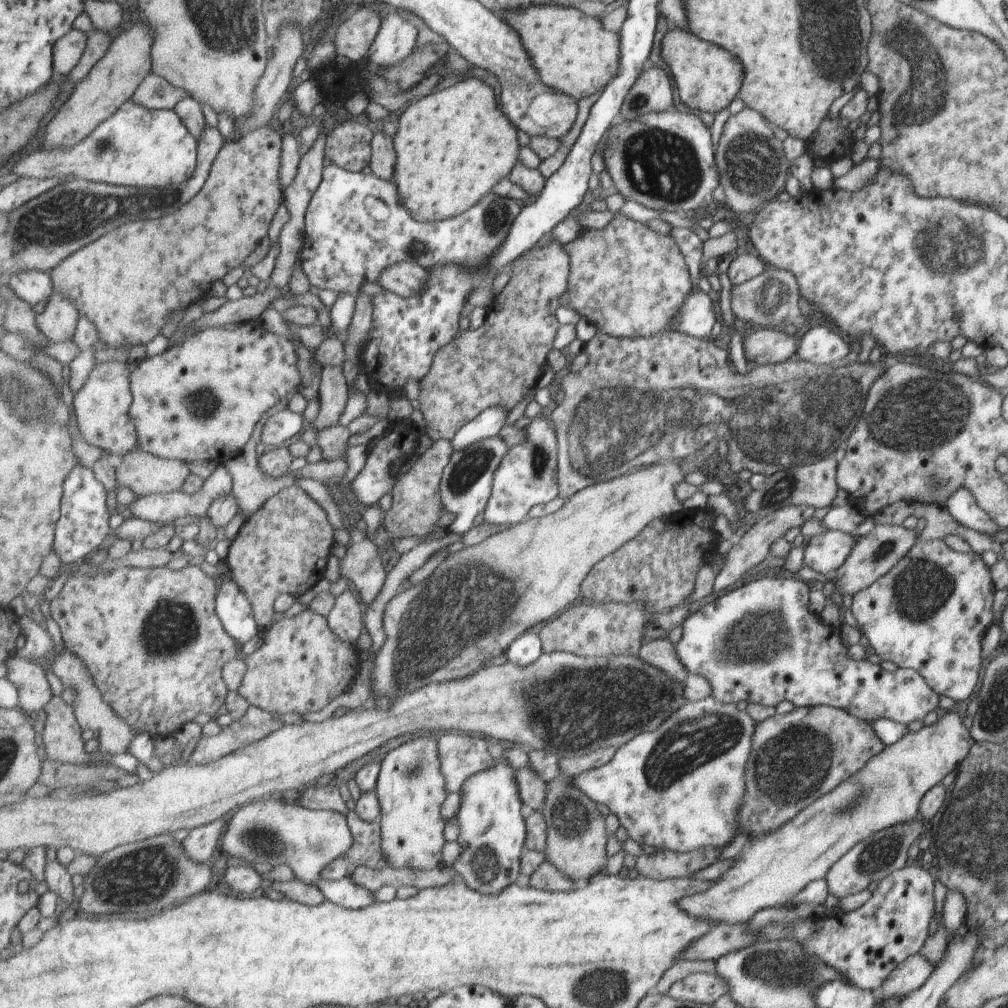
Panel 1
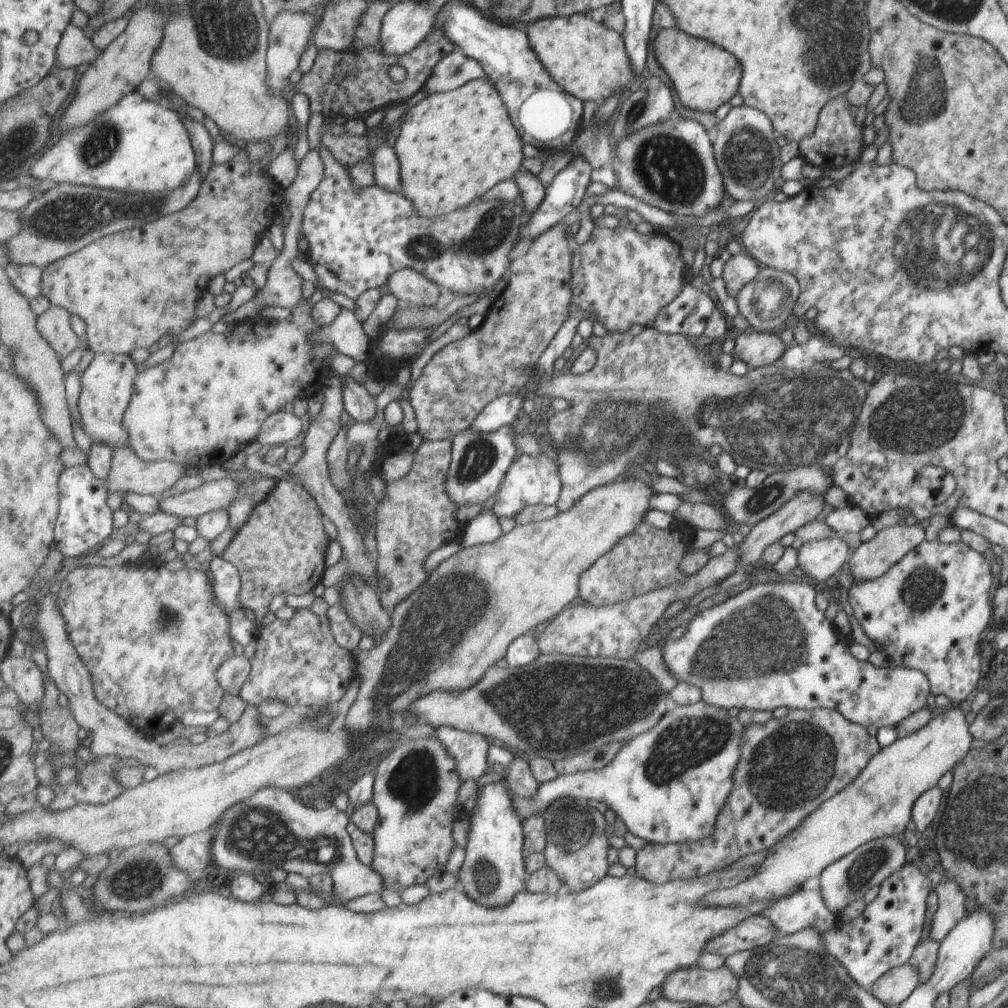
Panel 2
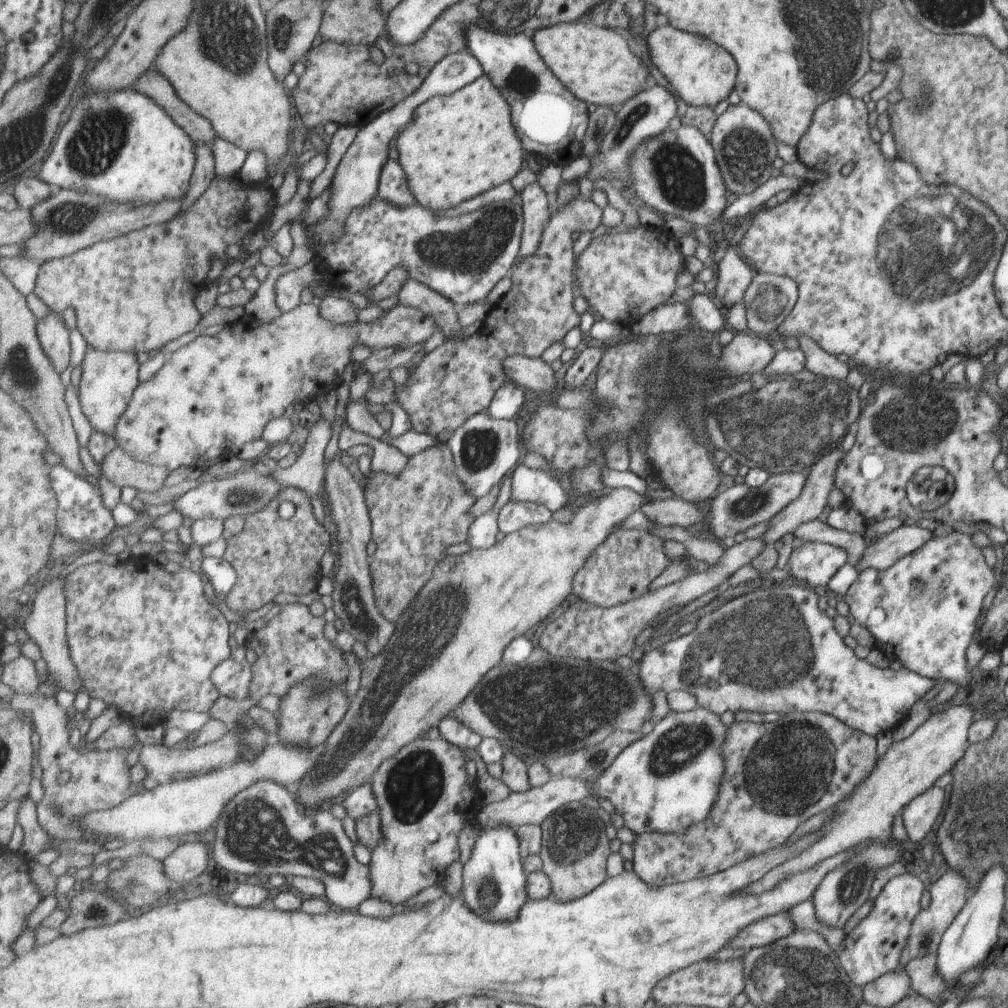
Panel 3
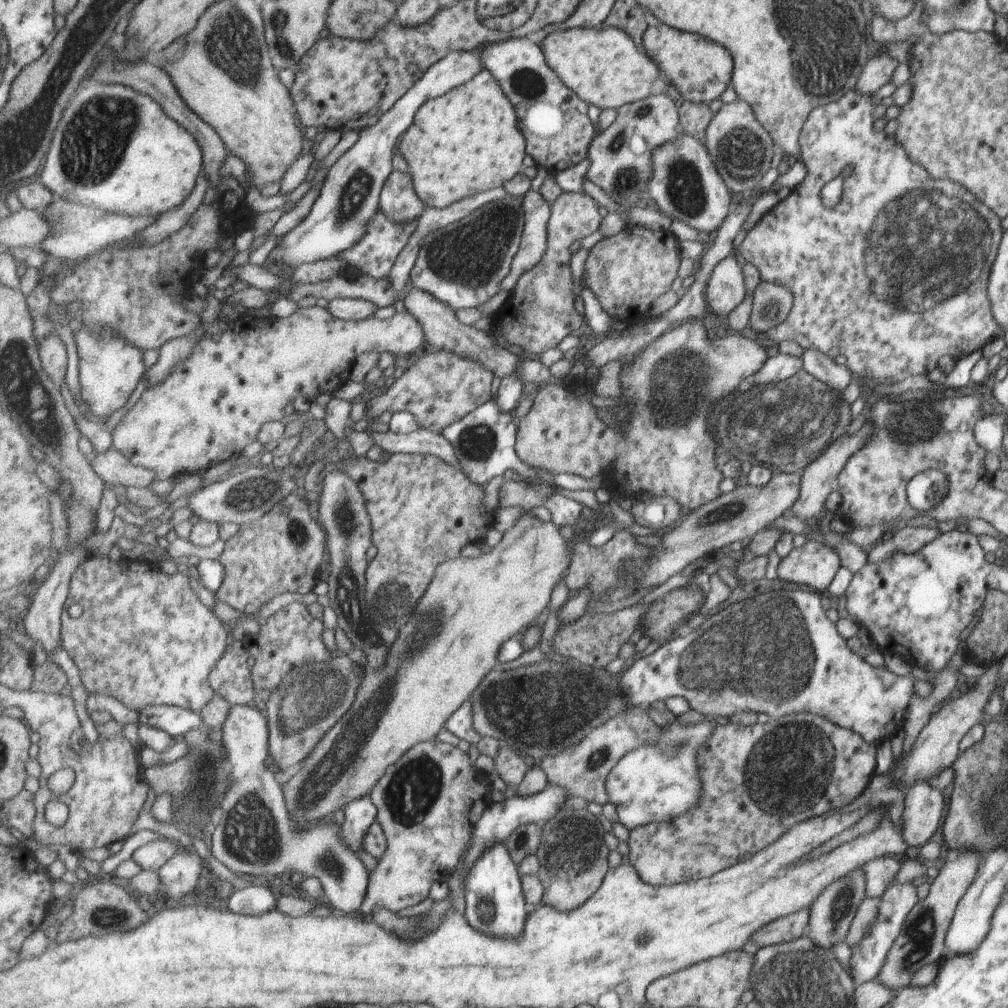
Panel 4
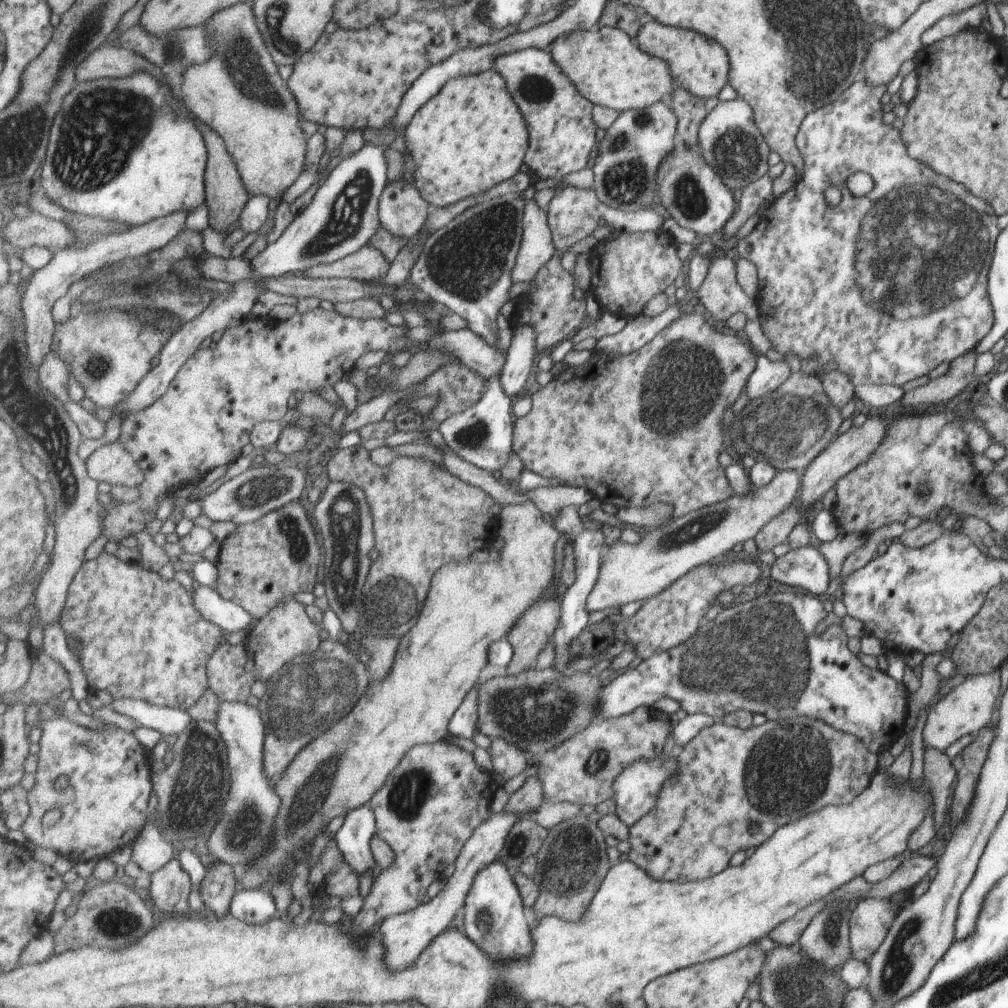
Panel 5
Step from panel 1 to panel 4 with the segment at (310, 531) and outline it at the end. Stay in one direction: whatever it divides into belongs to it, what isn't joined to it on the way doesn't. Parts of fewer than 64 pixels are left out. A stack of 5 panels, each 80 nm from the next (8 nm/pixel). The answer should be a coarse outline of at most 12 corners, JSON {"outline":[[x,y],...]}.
{"outline":[[291,493],[225,542],[217,598],[244,614],[307,594],[326,532]]}

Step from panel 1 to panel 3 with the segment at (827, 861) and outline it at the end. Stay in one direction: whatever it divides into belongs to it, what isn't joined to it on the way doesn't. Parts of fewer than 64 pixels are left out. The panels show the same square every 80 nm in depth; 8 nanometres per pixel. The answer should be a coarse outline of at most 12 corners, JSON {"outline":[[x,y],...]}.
{"outline":[[952,701],[891,743],[834,822],[739,895],[770,891],[859,843],[969,746],[973,707]]}

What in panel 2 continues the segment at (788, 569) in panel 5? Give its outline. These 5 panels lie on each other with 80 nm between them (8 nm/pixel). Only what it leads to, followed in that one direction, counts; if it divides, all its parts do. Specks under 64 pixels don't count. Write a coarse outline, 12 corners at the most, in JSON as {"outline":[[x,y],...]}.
{"outline":[[837,536],[803,543],[797,565],[824,589],[851,551]]}

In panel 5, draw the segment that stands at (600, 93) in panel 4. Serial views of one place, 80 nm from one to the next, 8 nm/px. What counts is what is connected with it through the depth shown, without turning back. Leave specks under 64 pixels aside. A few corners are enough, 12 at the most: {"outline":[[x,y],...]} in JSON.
{"outline":[[615,27],[549,50],[583,96],[617,114],[665,101],[670,65]]}

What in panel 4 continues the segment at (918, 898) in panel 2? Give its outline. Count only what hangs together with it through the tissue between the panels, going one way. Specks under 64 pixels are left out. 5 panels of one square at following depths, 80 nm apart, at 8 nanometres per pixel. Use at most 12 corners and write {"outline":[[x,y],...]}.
{"outline":[[911,883],[887,887],[854,948],[854,986],[873,980],[917,903]]}

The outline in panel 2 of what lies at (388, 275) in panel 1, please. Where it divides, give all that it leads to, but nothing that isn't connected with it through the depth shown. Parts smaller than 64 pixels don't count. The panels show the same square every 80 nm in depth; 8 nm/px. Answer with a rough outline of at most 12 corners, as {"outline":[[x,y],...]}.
{"outline":[[413,269],[394,272],[387,288],[400,304],[435,306],[437,283]]}

